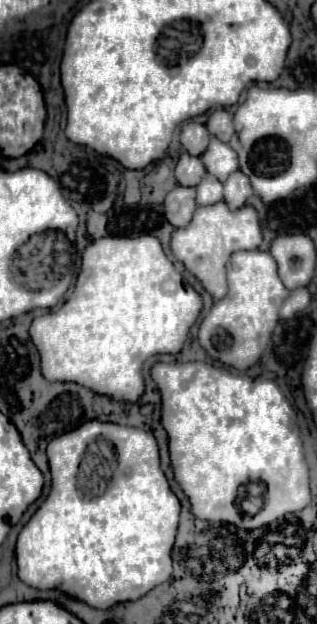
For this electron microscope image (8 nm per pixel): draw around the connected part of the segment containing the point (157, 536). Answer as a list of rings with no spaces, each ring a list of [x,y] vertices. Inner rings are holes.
[[[86,422],[84,426],[54,438],[48,444],[48,464],[52,472],[52,490],[36,514],[18,534],[16,562],[18,578],[38,590],[60,590],[70,598],[82,600],[92,608],[112,608],[120,602],[130,602],[142,598],[154,586],[166,582],[172,574],[172,546],[180,516],[180,502],[170,492],[168,480],[160,470],[158,444],[152,434],[118,424],[106,422]],[[98,436],[108,438],[116,450],[116,470],[114,484],[108,484],[108,492],[98,492],[98,496],[84,496],[78,488],[78,472],[84,452],[92,440]]]

